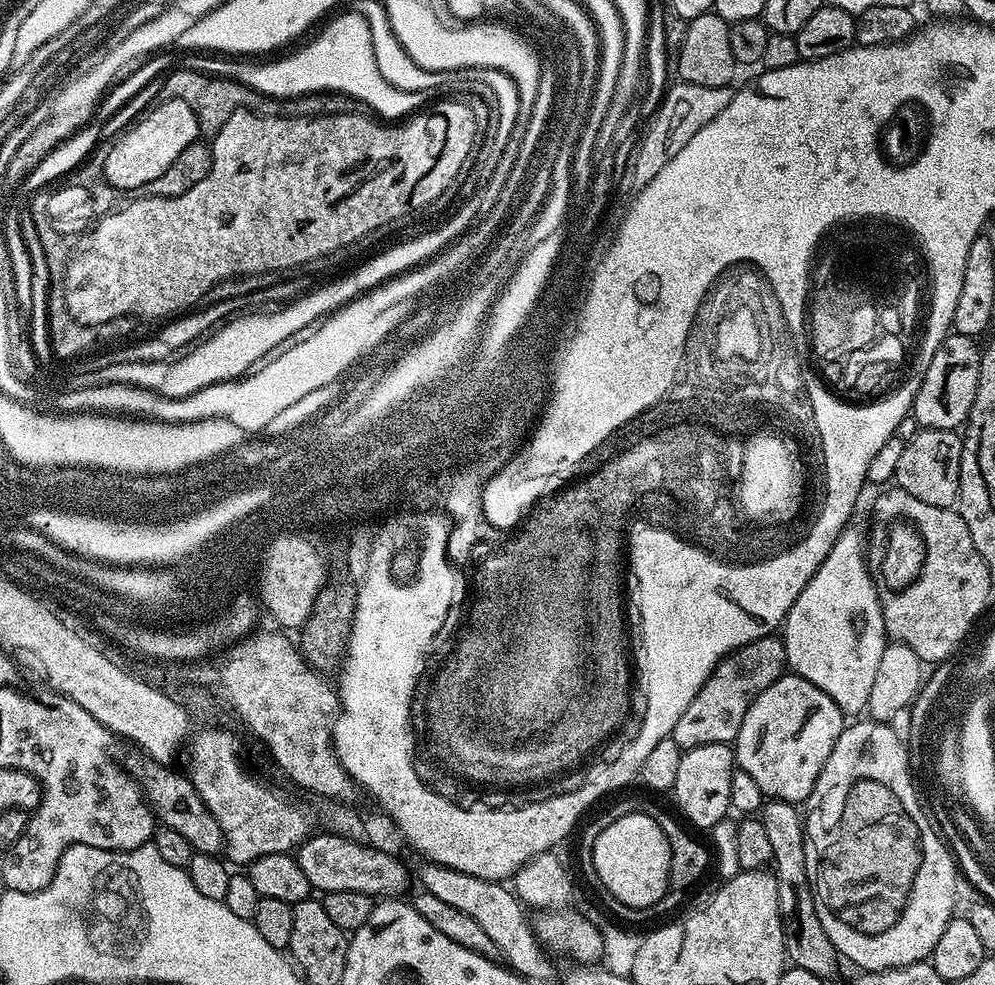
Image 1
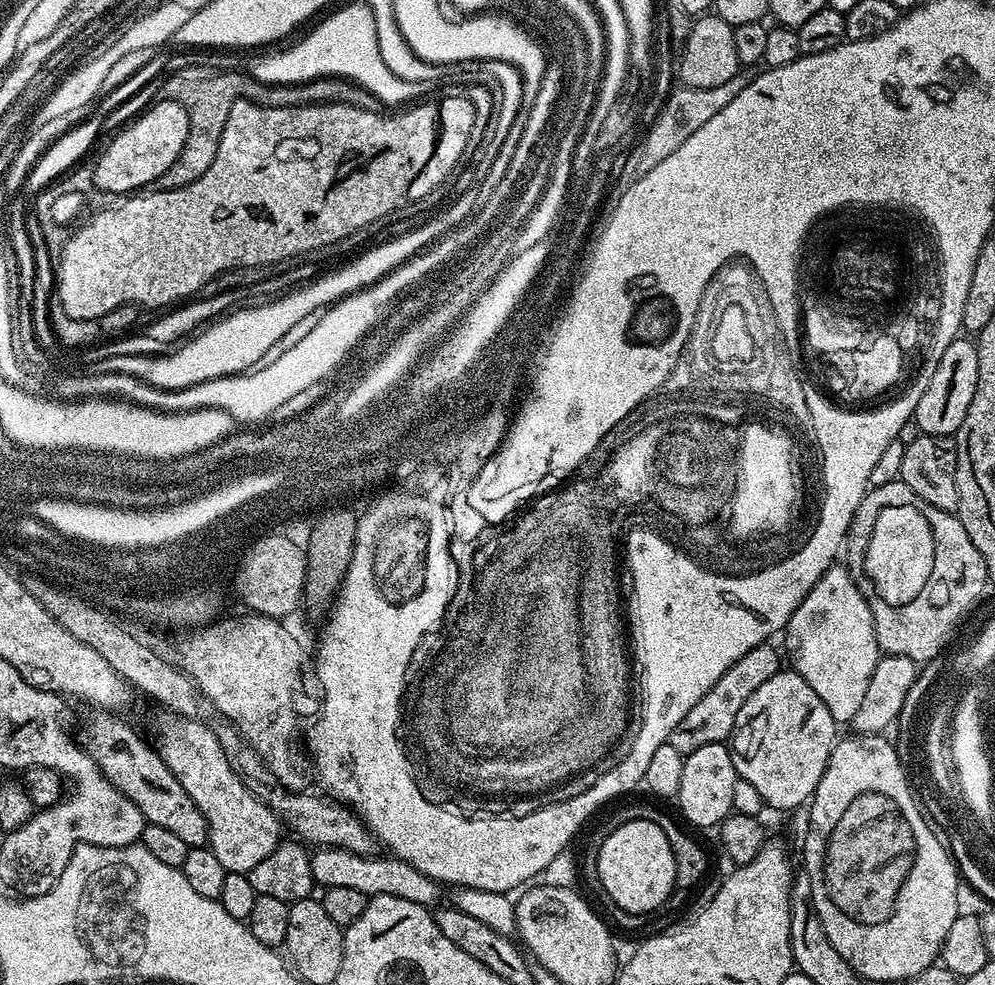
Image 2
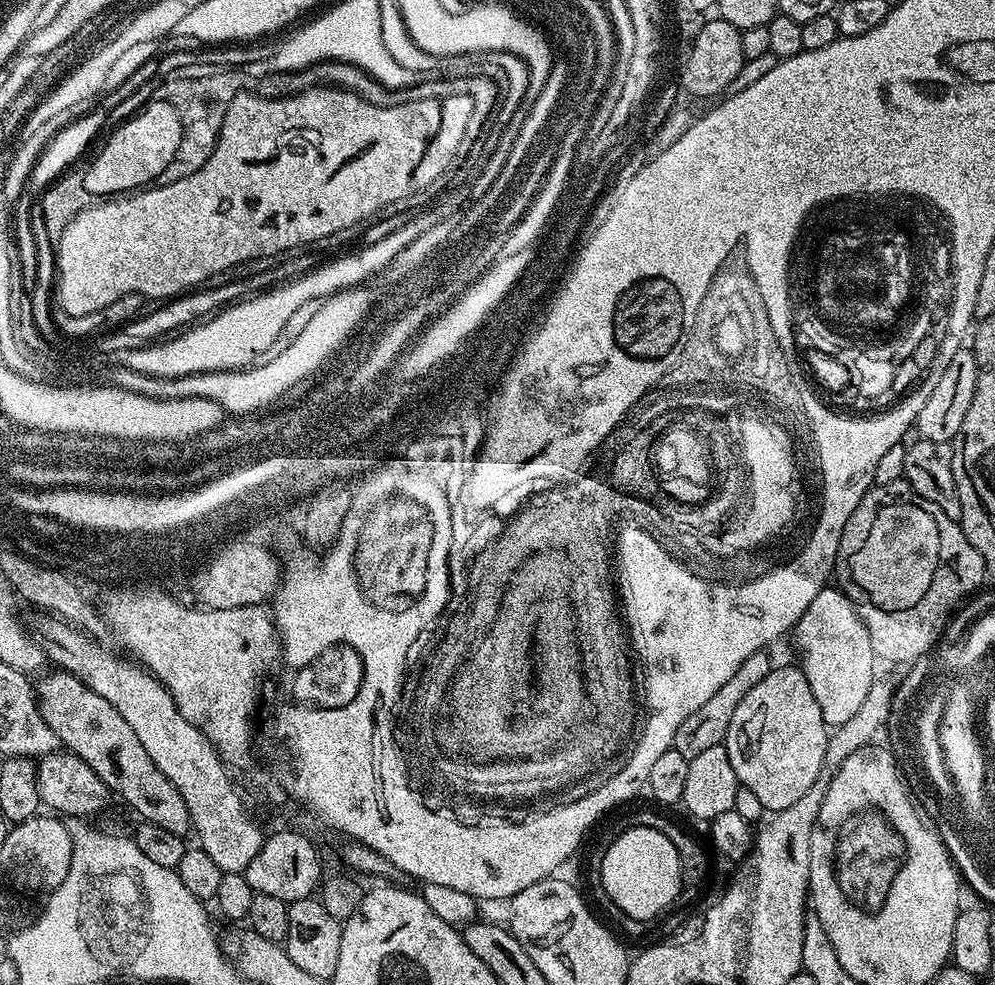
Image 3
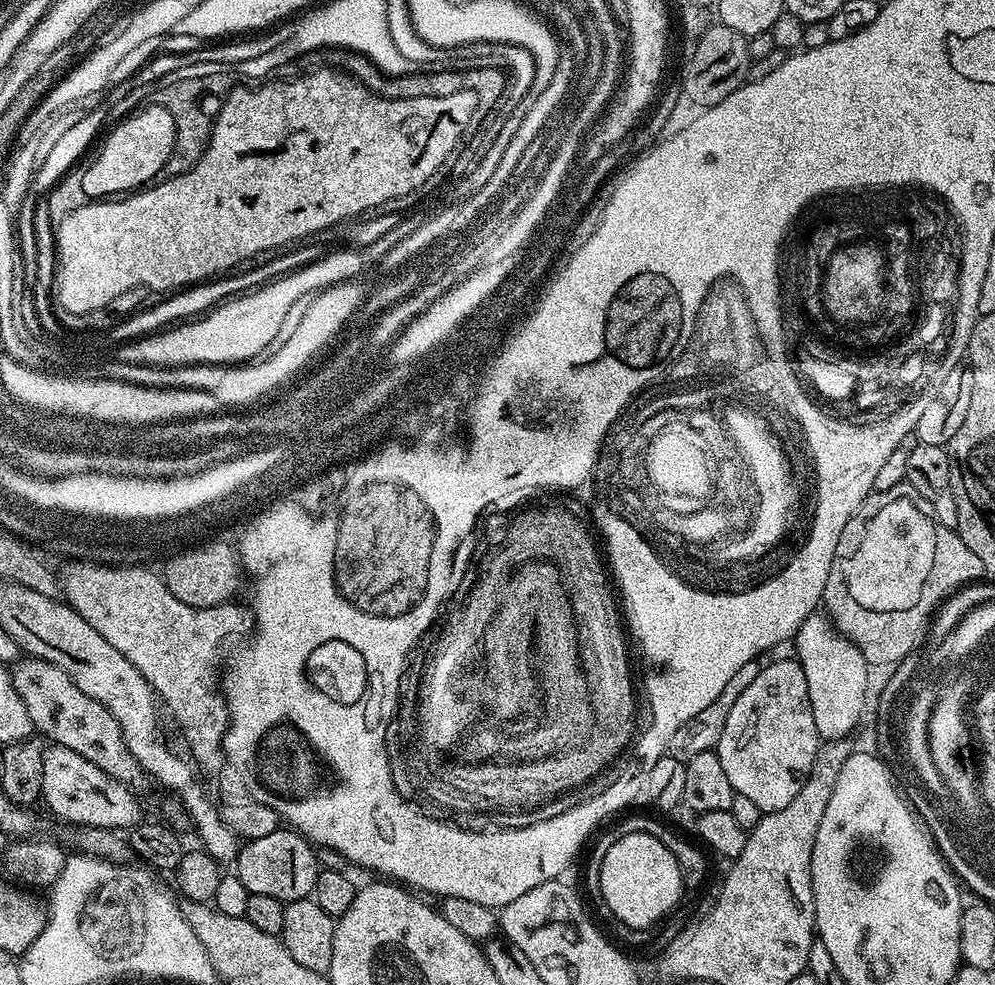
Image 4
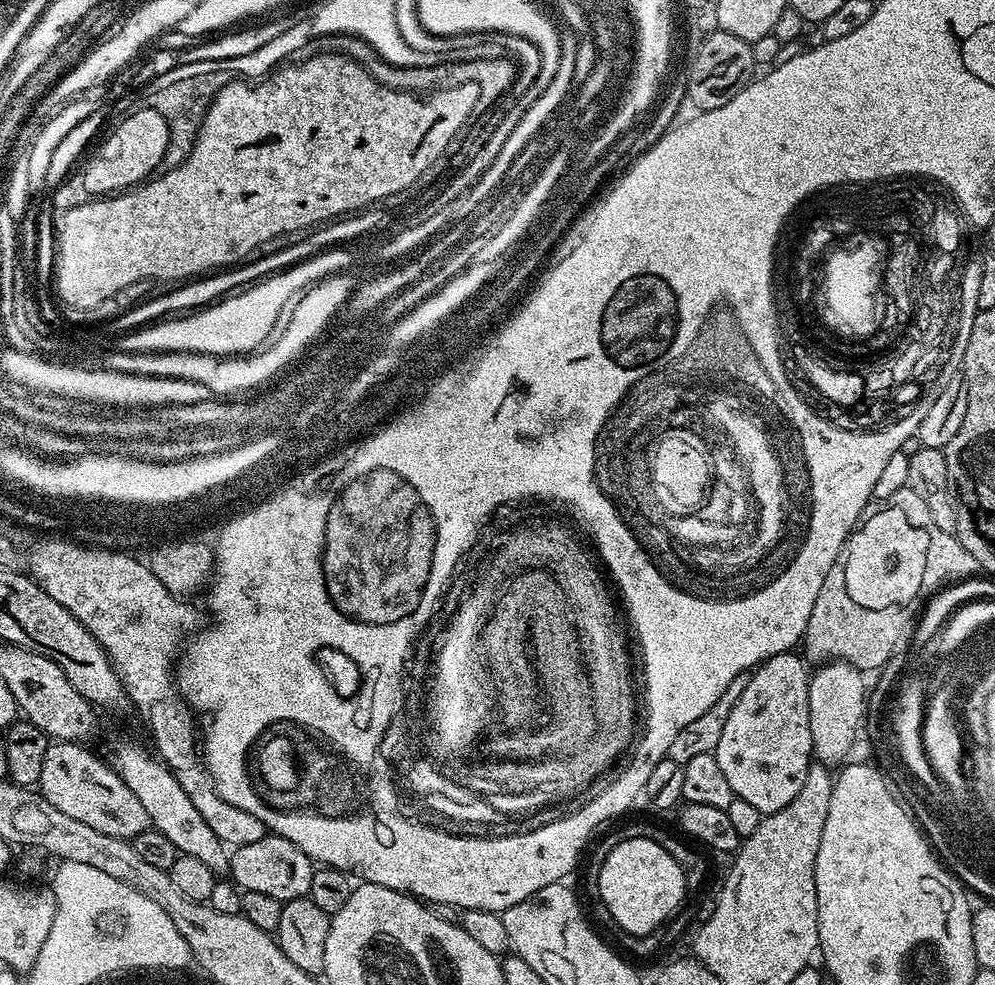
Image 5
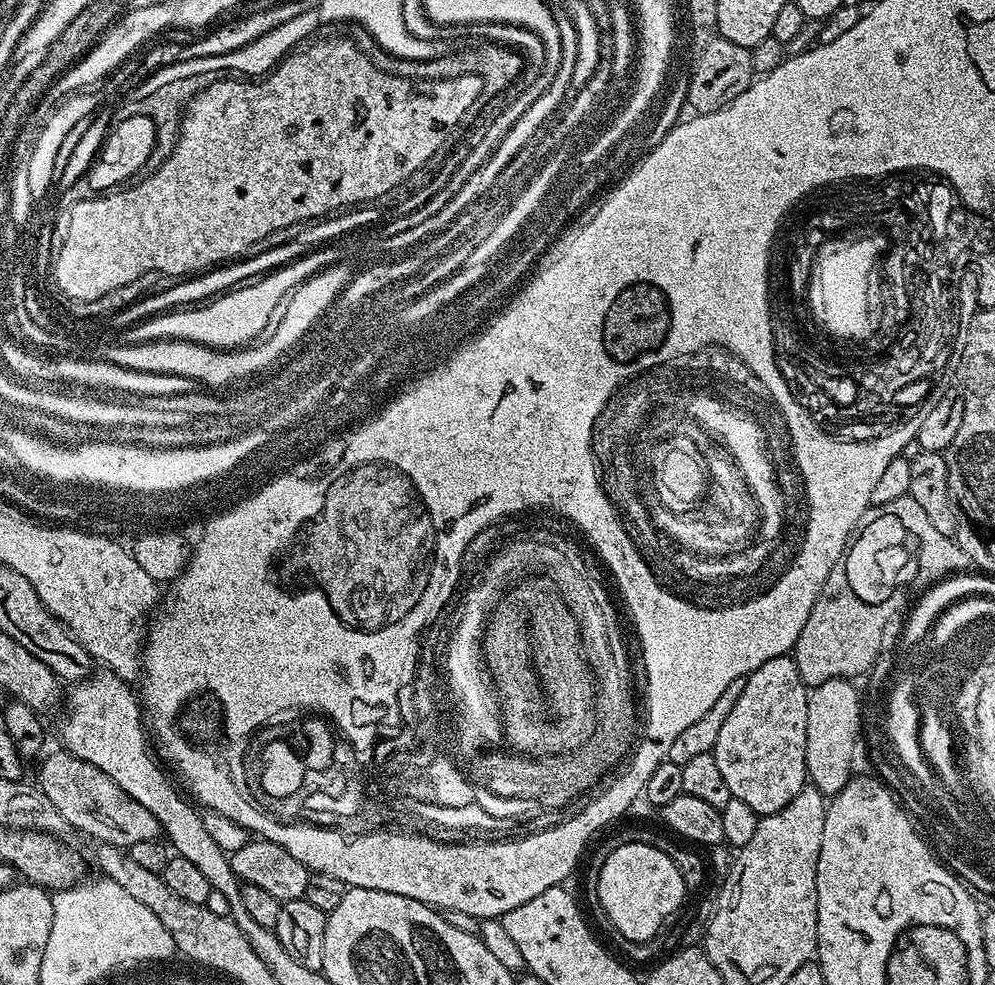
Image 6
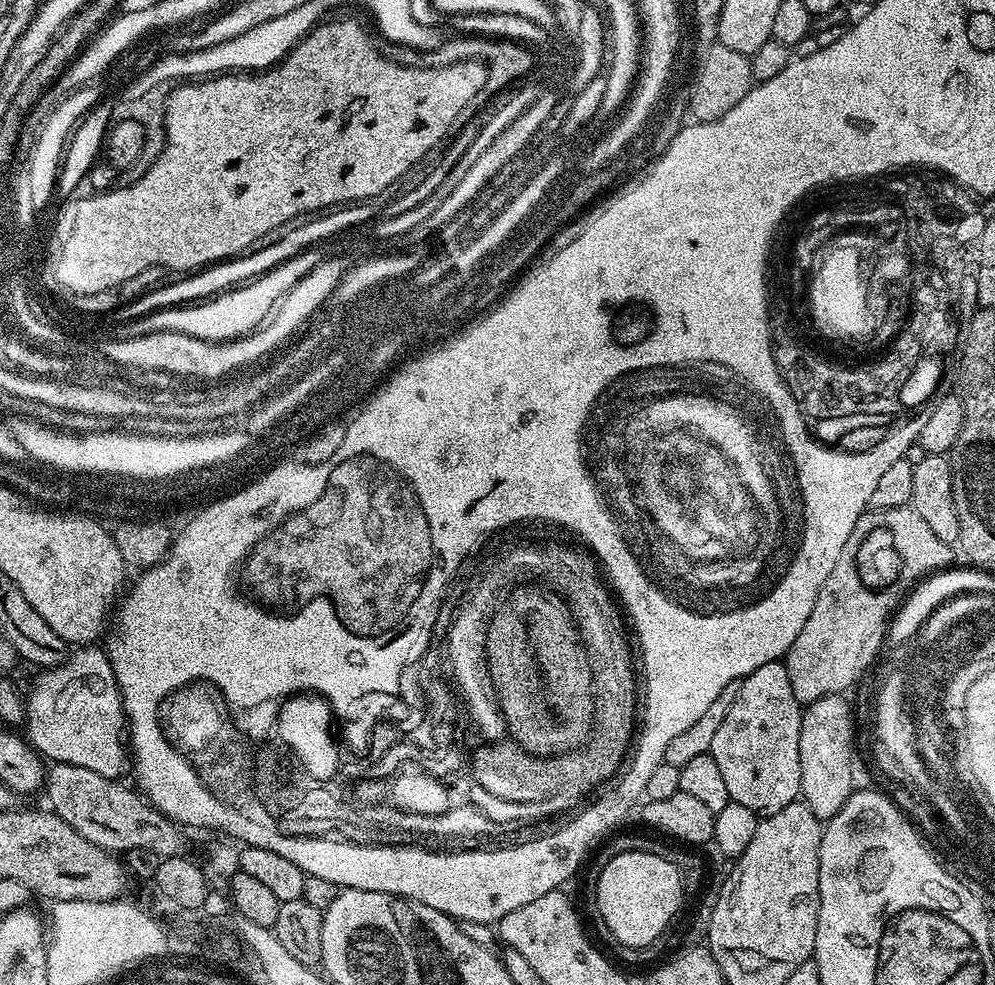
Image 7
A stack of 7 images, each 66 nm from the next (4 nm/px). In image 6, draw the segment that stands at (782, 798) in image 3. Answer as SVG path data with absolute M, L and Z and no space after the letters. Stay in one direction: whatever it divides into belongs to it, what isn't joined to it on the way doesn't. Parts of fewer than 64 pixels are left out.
M791 655L770 658L749 672L742 695L734 702L712 757L726 778L733 800L746 802L759 817L769 816L786 807L809 783L806 766L806 710L809 685L798 674Z

